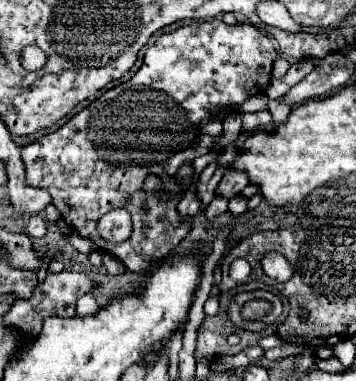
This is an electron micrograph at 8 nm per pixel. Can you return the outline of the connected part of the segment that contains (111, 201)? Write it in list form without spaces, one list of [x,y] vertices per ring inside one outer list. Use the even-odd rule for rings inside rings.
[[[200,21],[162,35],[152,47],[148,47],[142,67],[130,81],[120,83],[118,87],[100,95],[58,131],[22,147],[26,183],[46,189],[52,195],[52,203],[62,213],[62,219],[82,237],[92,239],[100,249],[116,255],[128,271],[148,271],[154,261],[166,257],[186,237],[190,223],[178,221],[178,201],[158,203],[156,197],[142,193],[146,175],[156,175],[162,179],[162,183],[172,181],[172,177],[164,173],[164,161],[190,147],[198,139],[198,127],[202,119],[224,119],[232,105],[238,105],[252,95],[264,93],[270,83],[272,63],[276,57],[278,53],[274,51],[272,41],[248,23],[226,25],[224,21]],[[144,203],[148,205],[148,211],[142,209]],[[120,207],[132,215],[134,231],[130,239],[122,243],[104,241],[96,229],[98,219]]]

